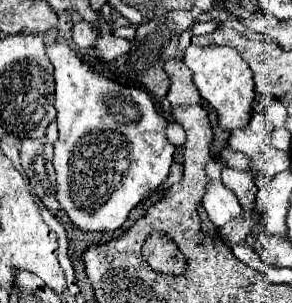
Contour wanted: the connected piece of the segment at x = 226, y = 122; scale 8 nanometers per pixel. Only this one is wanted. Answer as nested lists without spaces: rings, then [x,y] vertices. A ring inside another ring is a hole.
[[[189,46],[185,50],[185,64],[193,72],[191,78],[199,96],[207,100],[209,106],[215,108],[219,126],[231,132],[245,128],[251,118],[251,102],[255,98],[255,92],[253,92],[253,74],[249,66],[239,58],[239,54],[233,48],[223,46],[209,46],[209,48]]]

